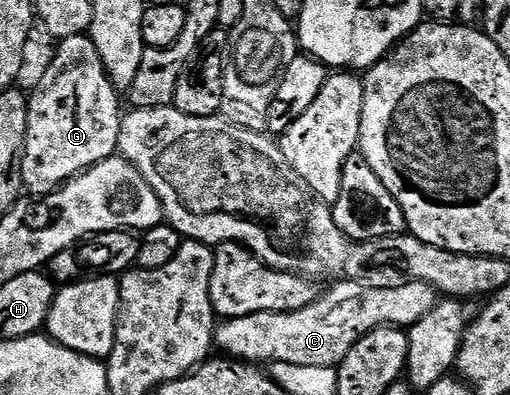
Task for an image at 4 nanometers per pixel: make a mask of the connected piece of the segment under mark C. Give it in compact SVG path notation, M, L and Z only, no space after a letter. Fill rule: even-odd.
M341 280L330 285L327 293L320 295L309 306L305 306L296 312L262 312L261 314L249 314L241 318L223 320L216 327L215 343L220 353L228 357L244 362L258 362L267 366L272 362L289 362L293 366L325 366L335 368L349 354L353 346L365 334L369 334L374 328L402 328L404 330L416 324L437 303L437 293L425 282L407 280L399 282L396 288L370 288L367 282L357 280Z

